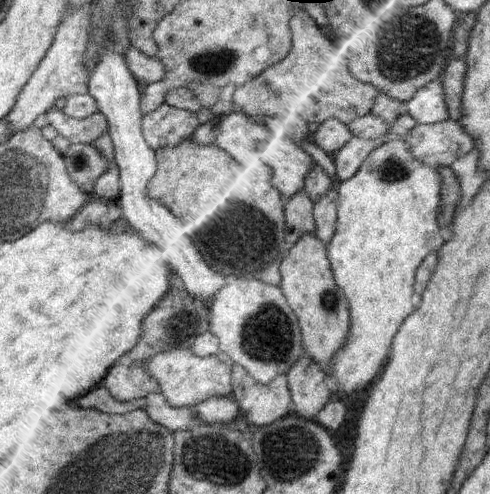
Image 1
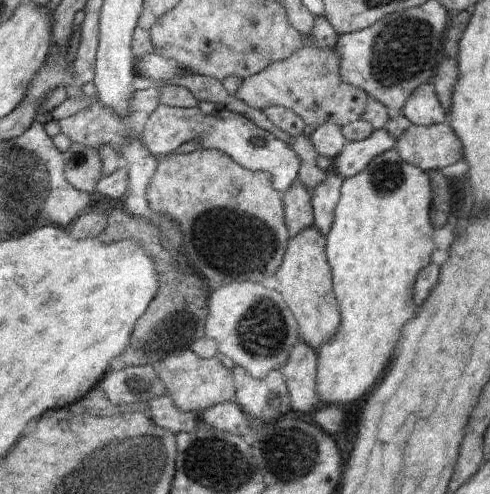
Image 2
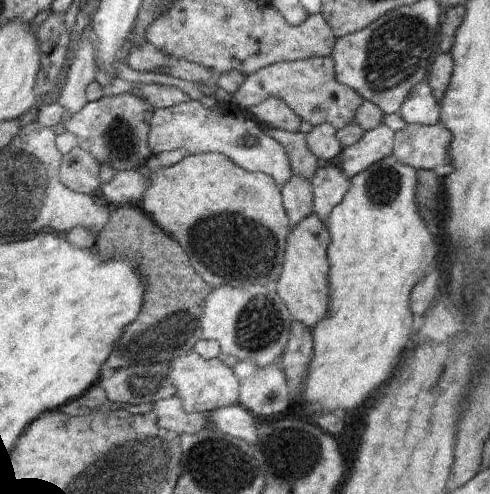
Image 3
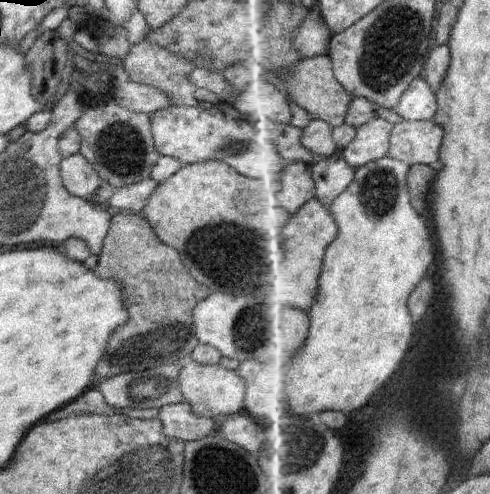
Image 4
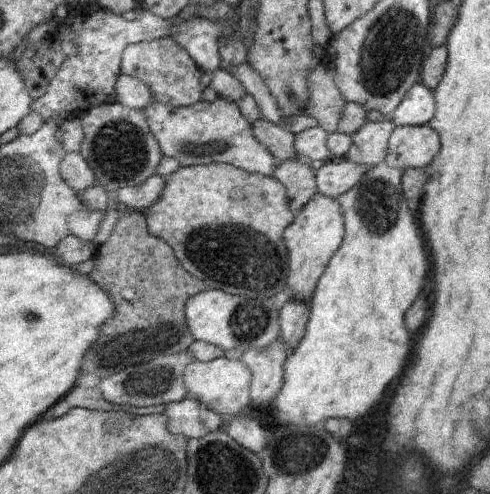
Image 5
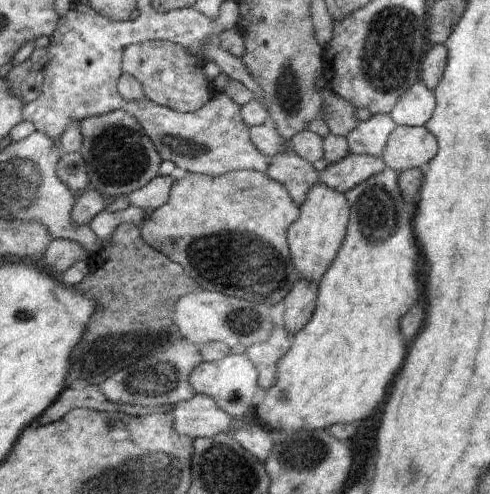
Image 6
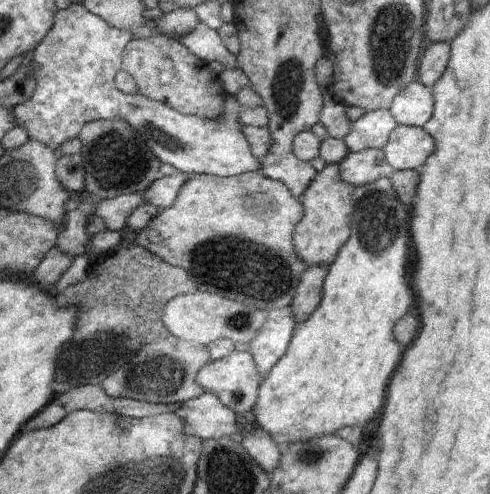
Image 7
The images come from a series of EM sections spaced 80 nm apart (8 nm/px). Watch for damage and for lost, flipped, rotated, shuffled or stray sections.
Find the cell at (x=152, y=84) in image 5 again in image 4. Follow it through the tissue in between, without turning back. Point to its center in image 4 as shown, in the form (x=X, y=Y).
(x=146, y=63)

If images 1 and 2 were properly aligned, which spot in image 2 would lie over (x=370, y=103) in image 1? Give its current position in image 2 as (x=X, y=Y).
(x=368, y=106)

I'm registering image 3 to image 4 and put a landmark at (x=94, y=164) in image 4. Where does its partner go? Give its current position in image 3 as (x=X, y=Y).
(x=94, y=159)

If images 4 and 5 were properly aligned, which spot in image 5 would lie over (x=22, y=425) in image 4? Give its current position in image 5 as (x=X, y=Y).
(x=22, y=420)

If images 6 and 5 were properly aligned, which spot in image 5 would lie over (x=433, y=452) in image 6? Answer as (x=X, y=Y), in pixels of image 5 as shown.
(x=433, y=452)

